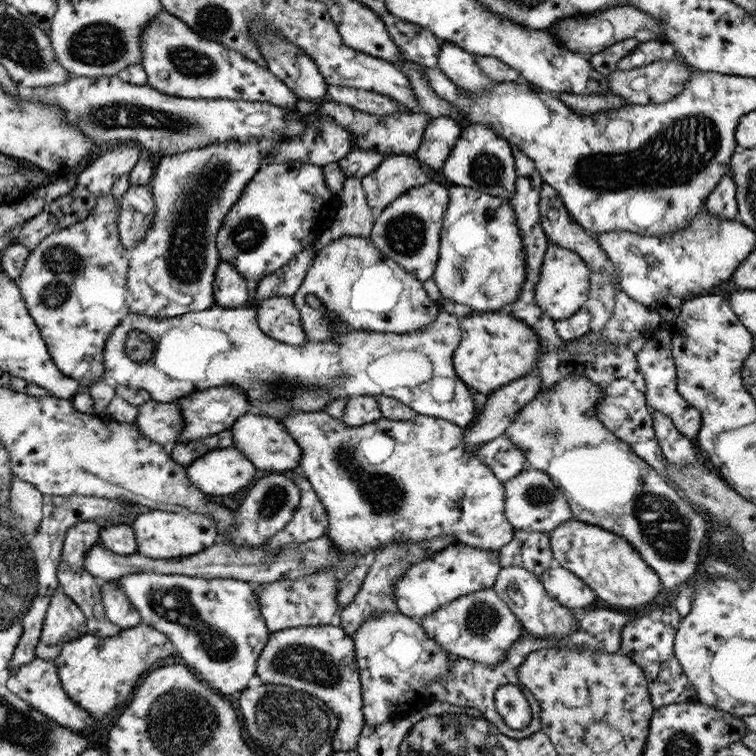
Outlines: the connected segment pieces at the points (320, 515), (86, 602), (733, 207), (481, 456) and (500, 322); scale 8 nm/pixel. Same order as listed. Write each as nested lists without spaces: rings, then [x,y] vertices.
[[[300,471],[293,482],[300,490],[298,507],[293,511],[289,522],[266,543],[266,551],[274,555],[281,545],[307,542],[321,535],[327,528],[325,507],[319,502],[310,484]]]
[[[59,558],[55,571],[58,587],[68,596],[85,616],[86,633],[97,638],[117,635],[121,628],[111,624],[104,614],[98,580],[86,570],[73,570]]]
[[[724,174],[709,192],[703,209],[713,218],[721,219],[724,225],[736,224],[737,203],[735,203],[735,183],[731,175]]]
[[[505,432],[480,444],[475,450],[475,458],[489,469],[500,483],[513,478],[526,467],[525,455],[510,441]]]
[[[475,311],[459,320],[460,341],[453,351],[457,378],[471,390],[489,395],[508,382],[525,376],[538,357],[538,338],[525,323],[497,311]]]

